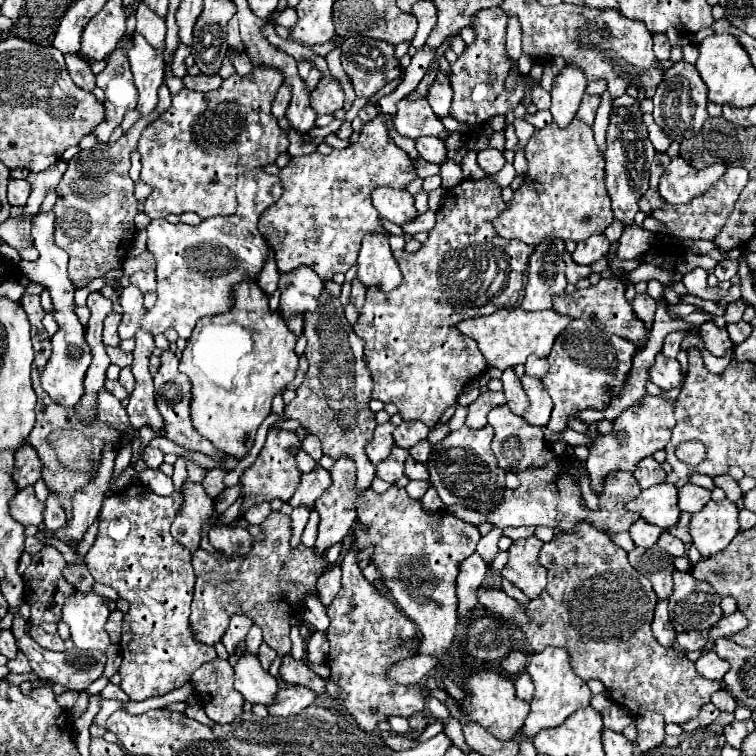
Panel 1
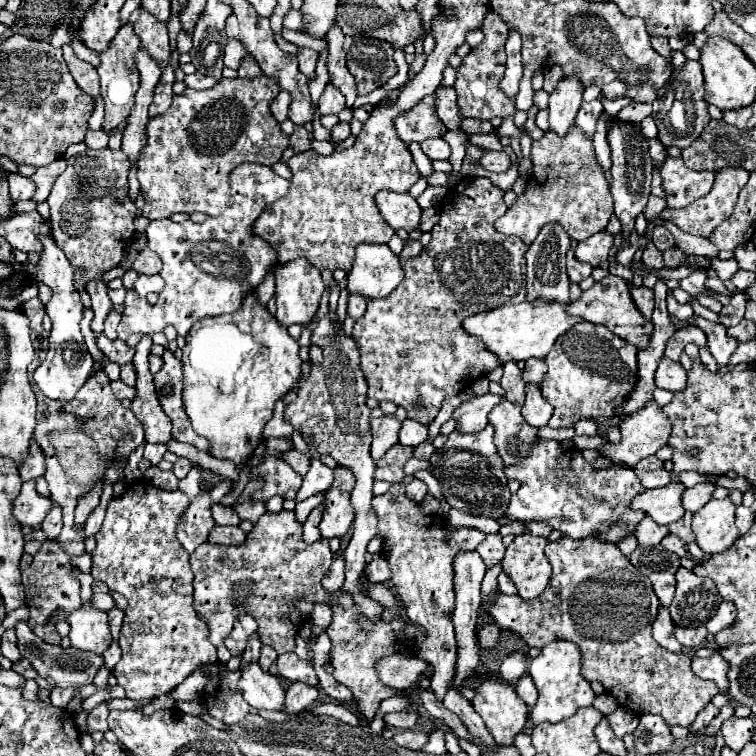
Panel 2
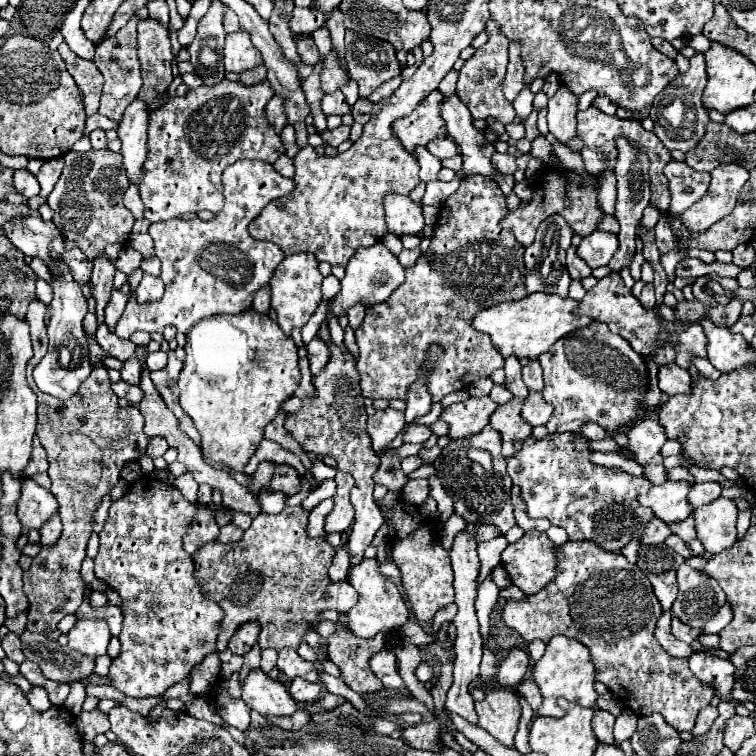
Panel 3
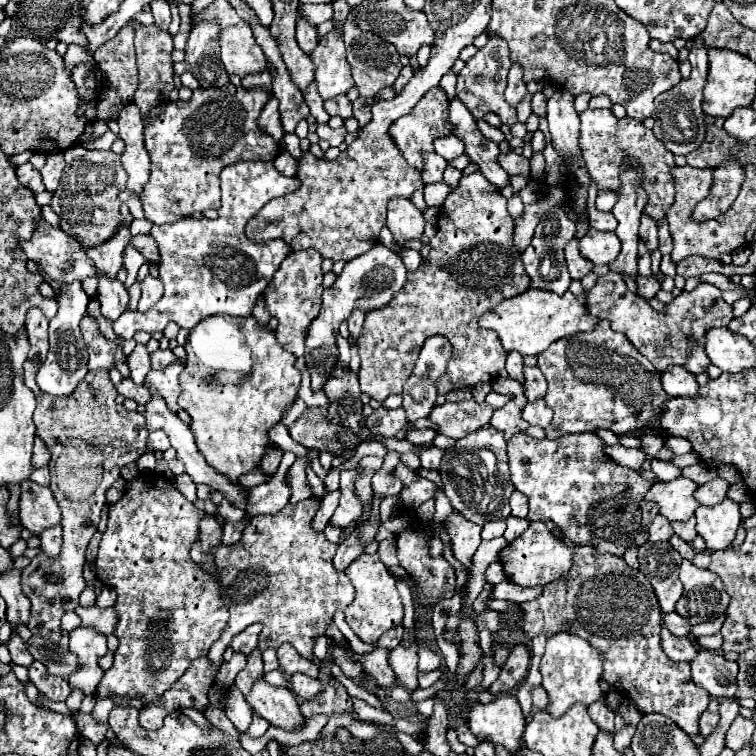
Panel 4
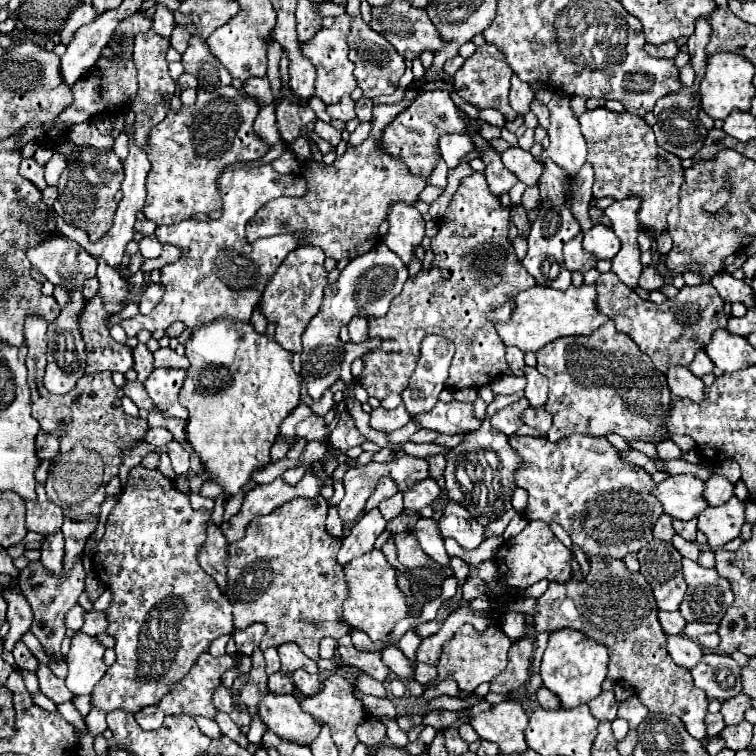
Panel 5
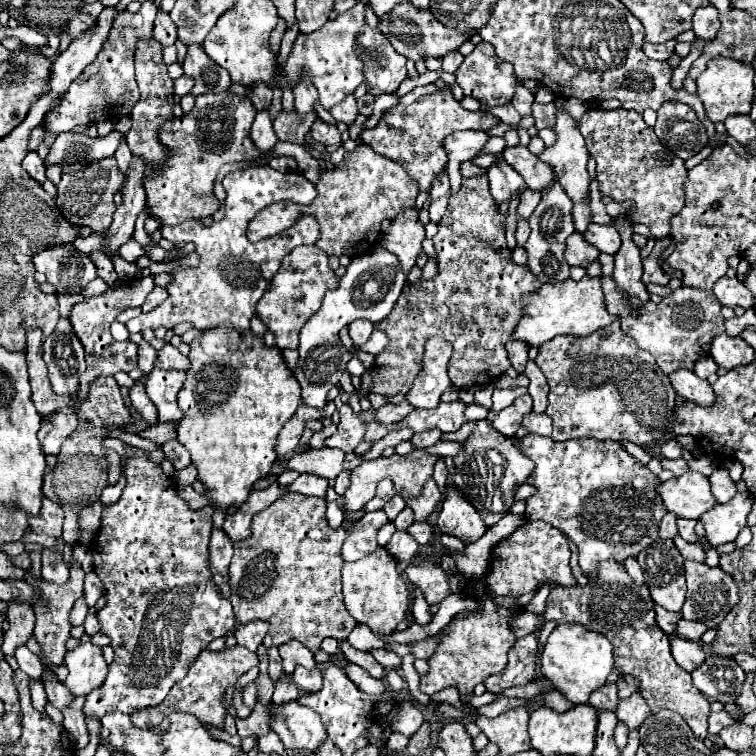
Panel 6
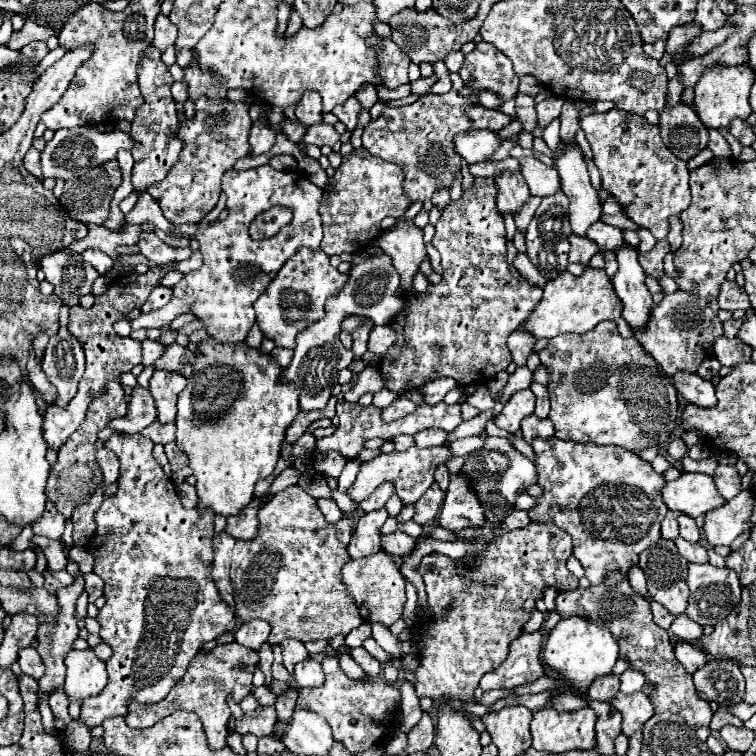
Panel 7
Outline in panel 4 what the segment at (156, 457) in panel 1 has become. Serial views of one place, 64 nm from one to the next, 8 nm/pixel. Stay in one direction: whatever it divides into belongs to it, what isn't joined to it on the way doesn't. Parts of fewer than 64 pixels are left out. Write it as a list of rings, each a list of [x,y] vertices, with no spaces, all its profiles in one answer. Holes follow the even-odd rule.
[[[156,430],[148,436],[148,450],[150,452],[166,452],[170,448],[168,444],[168,436],[164,436],[164,432]]]

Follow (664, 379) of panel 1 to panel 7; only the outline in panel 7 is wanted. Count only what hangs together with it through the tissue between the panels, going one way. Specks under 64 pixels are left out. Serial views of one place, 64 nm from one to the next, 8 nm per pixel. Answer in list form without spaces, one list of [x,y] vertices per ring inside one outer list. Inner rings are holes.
[[[676,372],[672,376],[674,380],[674,388],[692,404],[698,404],[702,408],[710,408],[716,406],[716,390],[714,384],[700,378],[698,374],[690,374],[690,372]]]

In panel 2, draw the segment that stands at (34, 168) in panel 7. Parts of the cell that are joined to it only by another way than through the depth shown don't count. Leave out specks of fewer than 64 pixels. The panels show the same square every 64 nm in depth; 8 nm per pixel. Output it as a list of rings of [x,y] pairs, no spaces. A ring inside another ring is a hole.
[[[10,174],[8,176],[8,186],[10,186],[10,198],[12,198],[12,202],[20,202],[20,200],[32,198],[34,188],[36,188],[30,178],[24,178],[20,174]]]

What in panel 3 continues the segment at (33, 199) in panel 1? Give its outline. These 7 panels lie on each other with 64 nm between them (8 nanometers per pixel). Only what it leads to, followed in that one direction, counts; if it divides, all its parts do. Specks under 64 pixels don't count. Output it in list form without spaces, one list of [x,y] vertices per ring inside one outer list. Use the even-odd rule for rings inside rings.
[[[56,158],[56,160],[46,160],[44,164],[42,164],[42,168],[40,168],[40,172],[36,174],[36,178],[38,178],[38,184],[40,184],[40,196],[42,198],[46,198],[50,192],[52,192],[52,188],[54,188],[54,184],[58,182],[58,178],[60,178],[60,172],[62,172],[62,166],[64,166],[64,160],[62,158]]]

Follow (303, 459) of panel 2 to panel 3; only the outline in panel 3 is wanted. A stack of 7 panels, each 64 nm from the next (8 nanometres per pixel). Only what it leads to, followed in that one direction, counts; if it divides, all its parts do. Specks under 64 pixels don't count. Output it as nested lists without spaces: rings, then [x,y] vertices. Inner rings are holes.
[[[262,440],[262,442],[258,444],[258,452],[256,452],[256,454],[252,456],[252,460],[248,462],[244,474],[250,476],[252,472],[256,472],[258,464],[260,464],[262,460],[270,460],[270,462],[274,462],[274,464],[288,464],[288,466],[296,468],[300,476],[304,476],[304,464],[300,462],[300,458],[298,458],[296,454],[284,450],[280,444],[270,442],[270,440]]]

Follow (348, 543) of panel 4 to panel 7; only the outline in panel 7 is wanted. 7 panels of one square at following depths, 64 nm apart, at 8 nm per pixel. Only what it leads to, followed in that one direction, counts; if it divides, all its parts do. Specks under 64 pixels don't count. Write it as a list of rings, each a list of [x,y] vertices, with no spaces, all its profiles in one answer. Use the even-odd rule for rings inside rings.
[[[374,510],[370,514],[364,514],[352,534],[352,540],[348,544],[348,556],[350,560],[364,558],[370,554],[376,554],[380,550],[380,528],[388,520],[388,512]]]

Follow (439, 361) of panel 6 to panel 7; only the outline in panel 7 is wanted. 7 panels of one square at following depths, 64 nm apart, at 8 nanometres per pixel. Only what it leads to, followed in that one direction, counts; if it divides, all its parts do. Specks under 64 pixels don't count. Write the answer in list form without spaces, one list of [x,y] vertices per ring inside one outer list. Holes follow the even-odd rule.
[[[433,376],[433,379],[426,384],[422,384],[418,388],[418,392],[422,394],[422,400],[428,404],[428,406],[436,406],[438,402],[442,402],[444,394],[452,388],[456,388],[458,384],[452,380],[452,378],[446,378],[446,376]]]

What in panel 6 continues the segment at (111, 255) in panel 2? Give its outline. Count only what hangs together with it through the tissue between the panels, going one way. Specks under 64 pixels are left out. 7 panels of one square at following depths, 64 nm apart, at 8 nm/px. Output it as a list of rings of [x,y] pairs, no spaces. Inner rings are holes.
[[[104,158],[92,164],[86,164],[84,170],[72,172],[72,174],[62,174],[62,180],[58,184],[58,198],[56,198],[56,206],[60,210],[60,214],[76,226],[88,226],[94,232],[104,232],[110,228],[112,224],[112,214],[116,210],[114,204],[114,194],[120,190],[124,182],[124,174],[116,164],[116,158]]]

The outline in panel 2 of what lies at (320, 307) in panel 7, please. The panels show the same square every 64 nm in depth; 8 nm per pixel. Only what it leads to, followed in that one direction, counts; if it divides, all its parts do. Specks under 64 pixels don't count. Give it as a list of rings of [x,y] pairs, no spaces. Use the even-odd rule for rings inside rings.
[[[292,260],[292,264],[284,264],[276,268],[276,318],[286,328],[290,324],[302,324],[306,326],[310,318],[316,314],[320,298],[324,292],[324,282],[320,276],[320,270],[312,268],[308,260]]]

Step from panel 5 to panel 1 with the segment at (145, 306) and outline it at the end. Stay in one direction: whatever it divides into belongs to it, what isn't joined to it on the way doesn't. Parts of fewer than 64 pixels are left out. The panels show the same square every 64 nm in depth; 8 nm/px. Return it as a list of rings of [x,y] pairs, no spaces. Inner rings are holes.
[[[134,272],[130,276],[130,282],[134,286],[138,286],[142,292],[150,292],[150,290],[156,288],[156,280],[154,278],[156,278],[154,272]]]

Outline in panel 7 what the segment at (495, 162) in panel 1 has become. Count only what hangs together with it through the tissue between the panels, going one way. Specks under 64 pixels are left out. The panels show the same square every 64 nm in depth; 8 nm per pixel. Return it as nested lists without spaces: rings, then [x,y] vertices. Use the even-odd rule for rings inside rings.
[[[514,146],[510,156],[520,162],[520,172],[530,186],[532,196],[550,196],[560,190],[560,178],[554,166],[540,162],[532,150],[524,150],[522,146]]]

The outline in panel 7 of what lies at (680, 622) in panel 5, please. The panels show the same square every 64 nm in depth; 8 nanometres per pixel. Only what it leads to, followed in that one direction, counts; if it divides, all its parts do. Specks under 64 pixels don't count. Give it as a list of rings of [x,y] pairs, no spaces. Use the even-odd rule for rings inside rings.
[[[652,600],[652,614],[654,614],[654,622],[656,622],[660,628],[664,628],[664,630],[670,628],[674,616],[668,616],[668,612],[664,612],[664,608],[662,608],[660,604],[656,604],[654,600]]]

